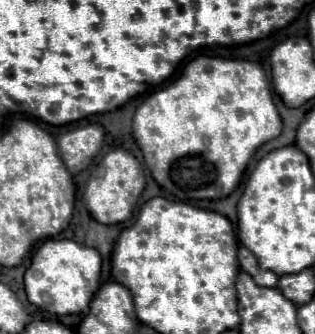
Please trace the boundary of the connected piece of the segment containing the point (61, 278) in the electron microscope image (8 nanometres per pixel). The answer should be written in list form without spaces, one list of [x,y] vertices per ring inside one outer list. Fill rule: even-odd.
[[[49,239],[33,255],[29,269],[25,271],[27,299],[55,315],[71,315],[89,311],[93,293],[99,287],[101,255],[97,249],[77,245],[69,239]]]

